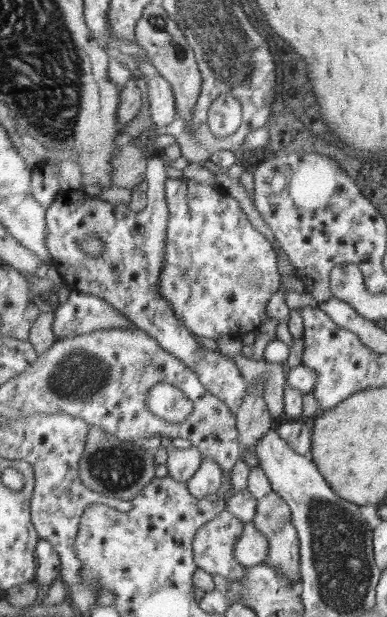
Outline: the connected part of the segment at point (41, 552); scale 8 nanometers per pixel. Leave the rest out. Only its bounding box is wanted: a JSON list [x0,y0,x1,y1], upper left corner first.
[35,538,62,594]

